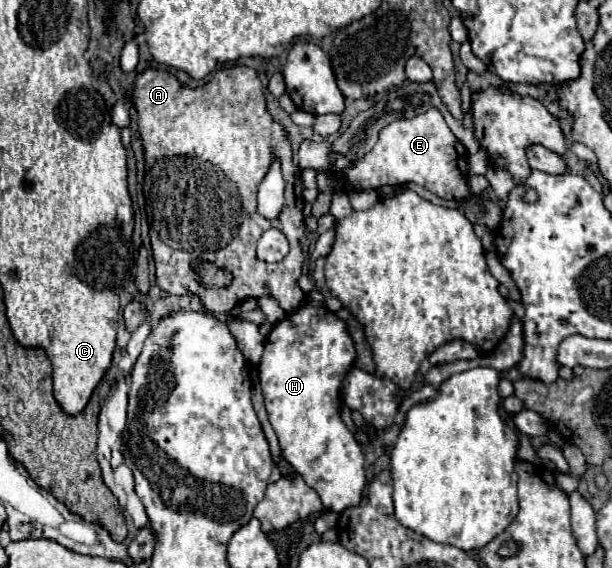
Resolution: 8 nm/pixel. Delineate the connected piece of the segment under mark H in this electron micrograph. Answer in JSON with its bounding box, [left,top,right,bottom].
[259,274,365,513]

